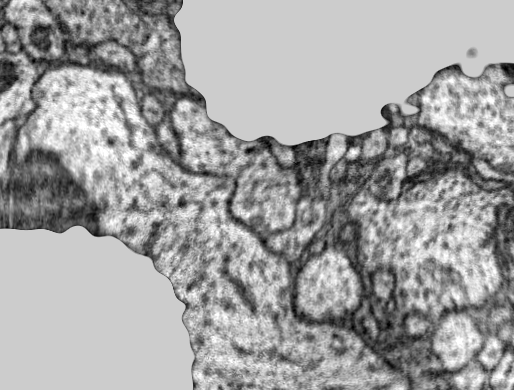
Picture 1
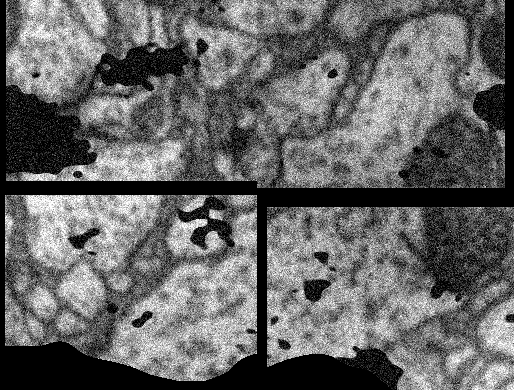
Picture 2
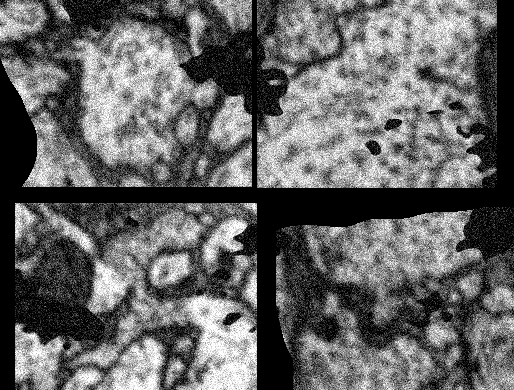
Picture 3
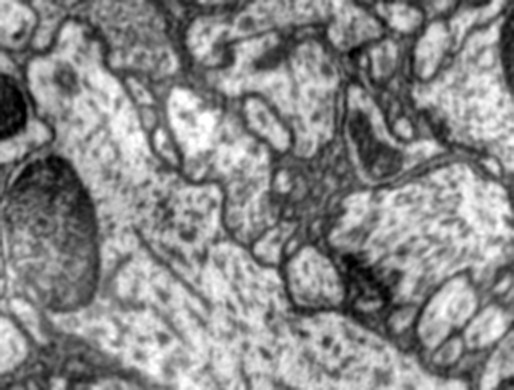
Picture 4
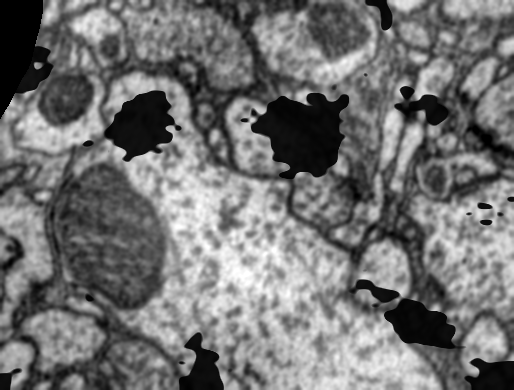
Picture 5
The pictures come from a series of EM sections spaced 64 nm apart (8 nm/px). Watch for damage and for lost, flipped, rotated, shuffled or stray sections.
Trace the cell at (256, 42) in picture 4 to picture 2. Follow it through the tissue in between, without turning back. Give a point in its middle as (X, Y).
(218, 50)

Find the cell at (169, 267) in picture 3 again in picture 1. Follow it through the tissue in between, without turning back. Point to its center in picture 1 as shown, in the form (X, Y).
(118, 57)

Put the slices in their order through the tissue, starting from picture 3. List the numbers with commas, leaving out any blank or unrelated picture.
3, 1, 5, 2, 4

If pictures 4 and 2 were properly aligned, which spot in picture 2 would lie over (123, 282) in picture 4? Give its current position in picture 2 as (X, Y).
(404, 261)

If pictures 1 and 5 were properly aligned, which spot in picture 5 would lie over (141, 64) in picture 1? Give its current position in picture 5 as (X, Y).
(204, 70)

